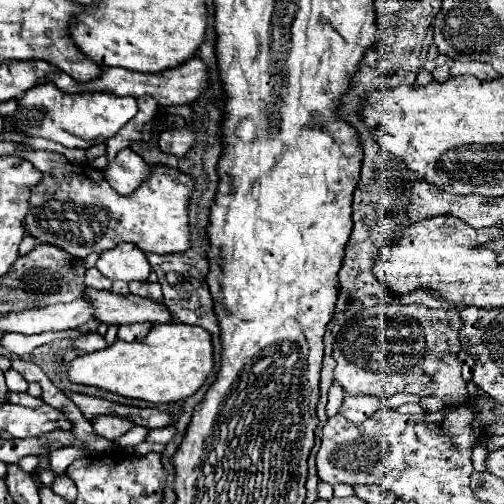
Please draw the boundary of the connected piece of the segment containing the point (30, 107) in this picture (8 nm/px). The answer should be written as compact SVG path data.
M39 83L31 87L17 105L17 111L9 115L15 131L25 137L43 137L61 143L67 149L89 149L99 137L101 141L113 137L129 119L137 113L137 101L133 97L117 97L113 93L61 93L53 83Z

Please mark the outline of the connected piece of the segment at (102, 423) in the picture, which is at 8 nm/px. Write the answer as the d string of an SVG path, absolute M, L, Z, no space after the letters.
M101 415L93 421L93 429L97 435L103 435L111 441L115 441L119 435L123 435L125 431L129 431L133 427L133 423L125 417L115 417L115 415Z

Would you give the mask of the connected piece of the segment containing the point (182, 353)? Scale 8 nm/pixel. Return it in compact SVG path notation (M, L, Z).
M169 323L153 325L141 341L117 341L115 345L85 353L69 363L69 381L97 387L121 397L149 403L177 403L191 397L213 369L211 335L203 327Z

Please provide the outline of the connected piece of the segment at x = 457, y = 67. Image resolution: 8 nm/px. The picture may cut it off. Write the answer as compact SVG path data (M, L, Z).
M457 61L451 69L451 75L473 75L481 81L491 81L501 77L489 63L479 63L479 61L465 61L465 63Z

